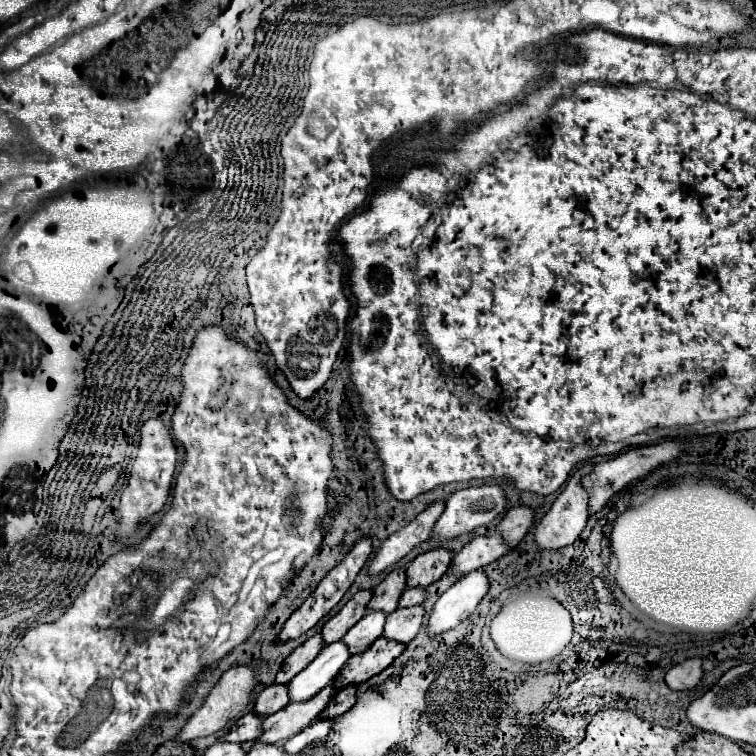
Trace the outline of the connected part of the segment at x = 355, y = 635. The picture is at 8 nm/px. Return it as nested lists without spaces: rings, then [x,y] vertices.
[[[368,610],[362,616],[362,620],[358,624],[354,624],[354,628],[350,628],[346,632],[346,636],[342,638],[346,642],[350,654],[362,654],[362,652],[366,652],[382,636],[384,620],[386,620],[386,614]]]

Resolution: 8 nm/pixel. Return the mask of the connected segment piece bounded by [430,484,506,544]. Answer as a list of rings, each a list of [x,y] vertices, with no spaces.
[[[482,484],[482,486],[470,486],[464,490],[458,490],[446,500],[446,508],[444,508],[442,516],[438,518],[438,522],[434,524],[434,528],[430,532],[430,540],[438,542],[438,544],[446,544],[446,542],[454,540],[456,536],[476,530],[478,526],[488,526],[496,516],[502,514],[504,506],[506,506],[506,496],[500,486]]]

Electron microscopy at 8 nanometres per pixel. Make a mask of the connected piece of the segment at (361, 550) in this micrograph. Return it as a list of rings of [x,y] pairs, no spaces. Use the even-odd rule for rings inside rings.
[[[362,538],[352,550],[350,550],[350,554],[334,568],[334,570],[330,570],[328,572],[328,576],[318,584],[318,588],[310,594],[310,598],[286,620],[286,624],[284,624],[284,628],[280,630],[280,634],[278,634],[278,638],[276,638],[276,642],[288,642],[288,640],[294,640],[294,638],[298,638],[298,636],[302,636],[304,632],[308,632],[310,628],[314,628],[340,600],[342,600],[342,596],[346,594],[346,590],[352,586],[352,582],[354,582],[354,578],[356,578],[356,574],[360,572],[360,568],[364,566],[364,562],[368,560],[368,554],[370,554],[370,550],[372,550],[372,546],[370,546],[370,538]]]

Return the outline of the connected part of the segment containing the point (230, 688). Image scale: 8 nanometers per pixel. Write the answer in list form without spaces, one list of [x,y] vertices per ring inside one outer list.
[[[234,666],[234,668],[226,670],[222,674],[222,678],[218,680],[218,684],[204,698],[204,704],[186,720],[186,724],[180,728],[180,732],[176,734],[174,740],[184,744],[184,742],[190,742],[194,738],[210,736],[210,734],[224,730],[232,718],[236,718],[242,710],[246,710],[246,704],[250,700],[254,684],[256,684],[256,678],[254,678],[254,670],[250,666]]]

